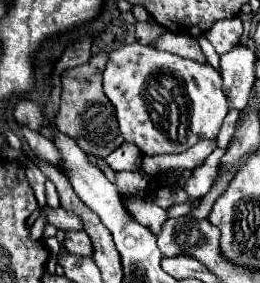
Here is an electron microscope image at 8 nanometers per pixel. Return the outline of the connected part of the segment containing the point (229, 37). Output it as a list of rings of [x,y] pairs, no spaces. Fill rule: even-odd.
[[[239,17],[219,20],[206,33],[207,39],[219,55],[229,53],[229,49],[233,49],[239,43],[241,35],[243,35],[243,25]]]

